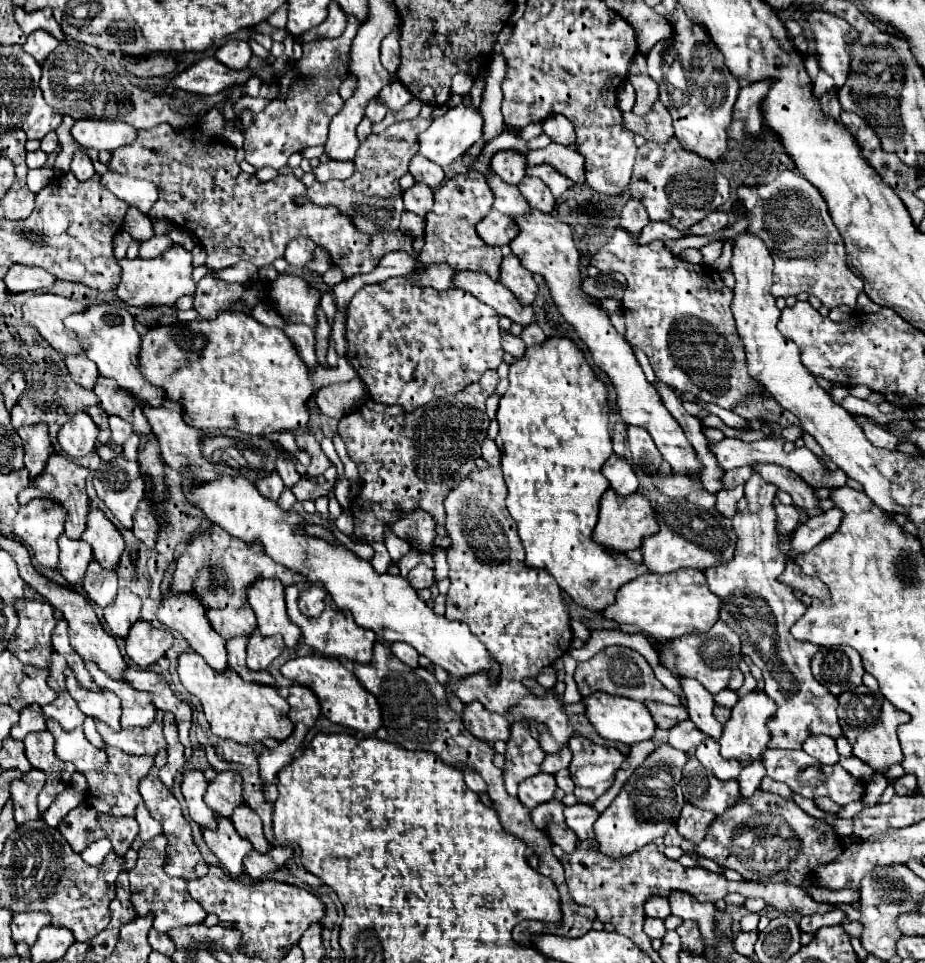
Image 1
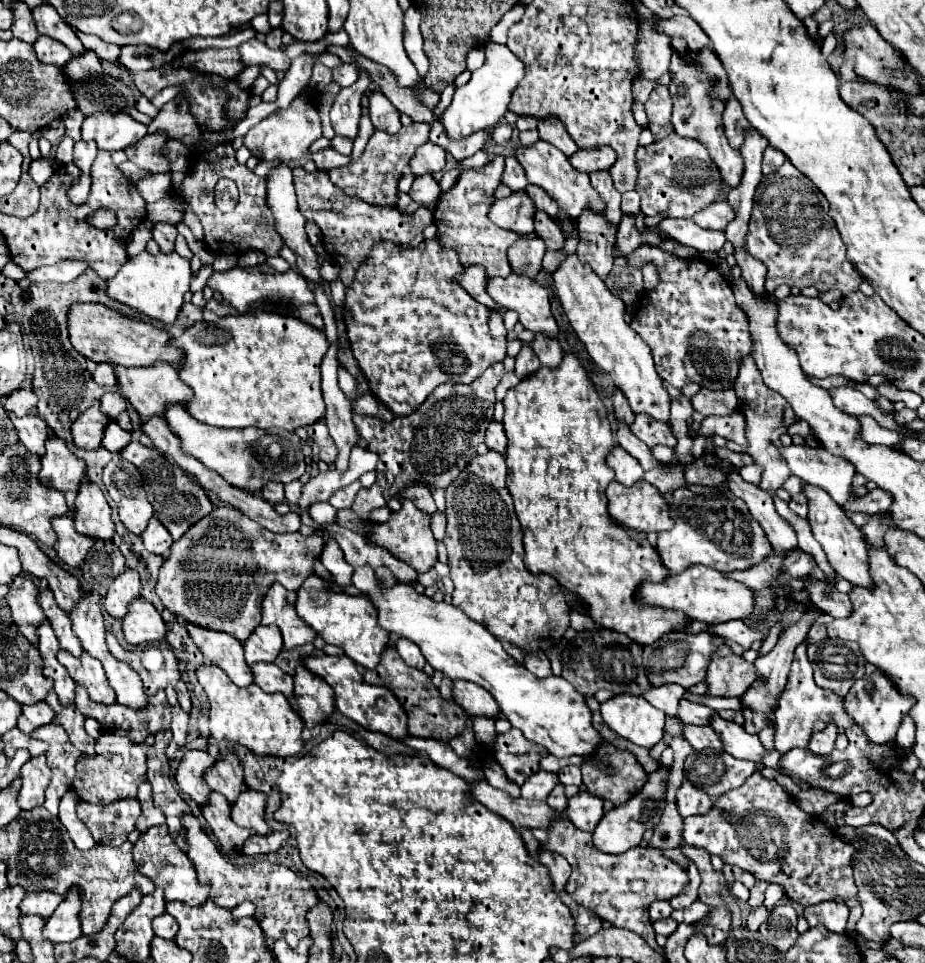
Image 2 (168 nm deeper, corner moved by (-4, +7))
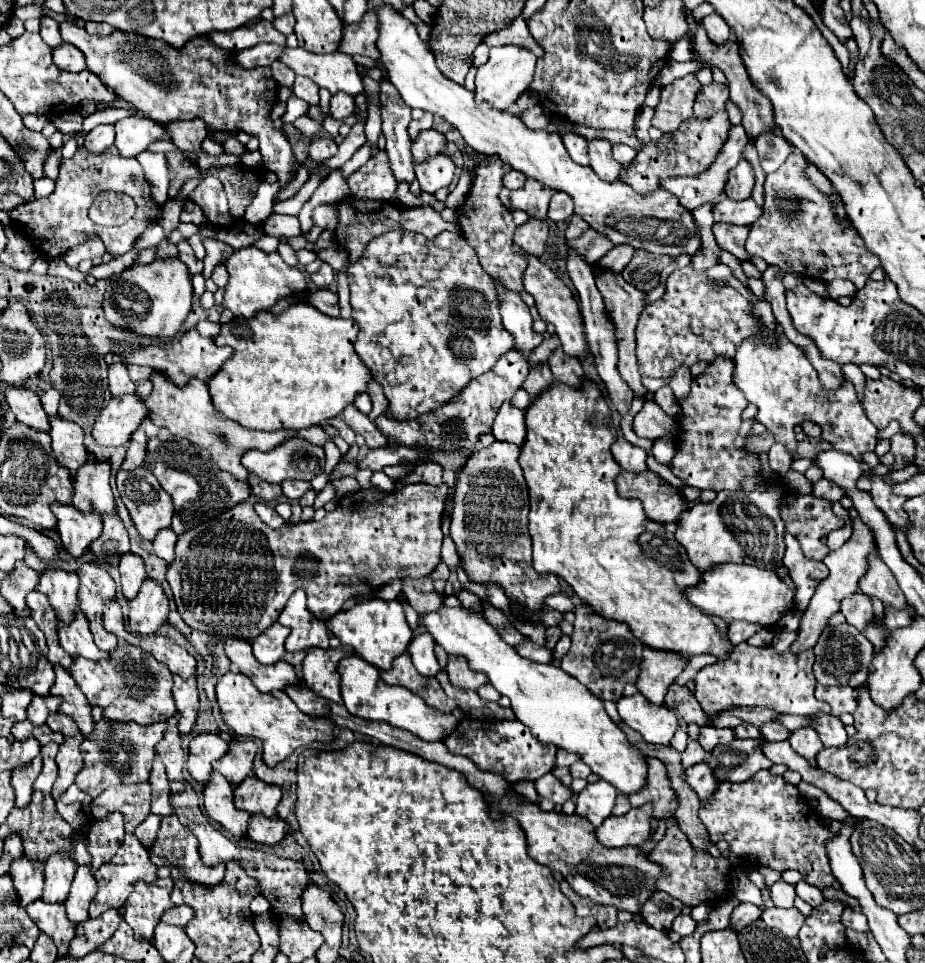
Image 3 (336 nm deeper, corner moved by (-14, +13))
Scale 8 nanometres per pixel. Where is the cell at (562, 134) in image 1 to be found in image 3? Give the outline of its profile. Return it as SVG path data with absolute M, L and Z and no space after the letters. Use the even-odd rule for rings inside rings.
M561 132L561 138L563 138L563 144L569 152L569 156L577 162L577 164L583 164L583 166L589 166L589 156L587 156L587 140L573 134L573 132Z

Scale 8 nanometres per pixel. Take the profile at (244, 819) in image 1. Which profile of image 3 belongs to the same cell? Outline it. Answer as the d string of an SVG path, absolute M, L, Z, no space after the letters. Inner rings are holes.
M249 776L239 784L239 788L233 790L233 802L239 810L245 810L249 814L265 814L275 816L275 808L281 800L281 790L277 786L261 782L257 776Z

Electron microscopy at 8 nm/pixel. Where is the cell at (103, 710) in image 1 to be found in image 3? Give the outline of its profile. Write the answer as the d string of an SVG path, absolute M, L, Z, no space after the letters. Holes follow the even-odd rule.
M79 608L75 612L75 620L71 624L63 624L59 620L57 634L59 634L59 644L71 656L83 656L83 658L89 658L89 660L107 658L107 652L103 652L95 646L87 618L83 616L83 612Z

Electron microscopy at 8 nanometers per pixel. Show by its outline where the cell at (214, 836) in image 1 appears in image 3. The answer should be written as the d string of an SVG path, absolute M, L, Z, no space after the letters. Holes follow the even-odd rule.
M211 772L209 784L205 784L203 790L203 804L209 814L217 824L221 824L231 836L237 840L247 834L247 822L249 814L243 810L237 810L233 804L233 788L219 776L219 772Z

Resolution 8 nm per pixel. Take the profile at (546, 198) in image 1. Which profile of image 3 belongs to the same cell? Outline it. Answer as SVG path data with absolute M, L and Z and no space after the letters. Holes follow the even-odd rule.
M555 192L549 204L549 220L563 222L569 220L571 216L573 216L573 200L563 192Z

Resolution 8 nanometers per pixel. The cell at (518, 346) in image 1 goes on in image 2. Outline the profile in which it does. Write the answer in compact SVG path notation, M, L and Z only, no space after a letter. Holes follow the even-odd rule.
M523 342L521 352L519 352L519 356L517 356L515 360L517 360L517 366L515 366L515 374L517 374L517 376L527 376L527 374L531 374L533 370L537 370L537 368L541 366L539 358L537 358L535 352L531 350L531 346L525 344L525 342Z

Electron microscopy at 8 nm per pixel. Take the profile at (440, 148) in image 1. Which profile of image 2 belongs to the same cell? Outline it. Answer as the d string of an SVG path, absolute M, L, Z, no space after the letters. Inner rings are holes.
M488 42L483 48L485 64L471 74L471 80L455 90L451 106L441 114L441 124L451 140L463 140L479 130L493 128L507 112L511 92L523 78L523 62L519 62L506 45Z

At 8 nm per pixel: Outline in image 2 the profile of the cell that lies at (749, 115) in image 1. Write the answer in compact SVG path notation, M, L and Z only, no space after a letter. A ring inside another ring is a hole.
M731 98L727 102L727 108L723 112L723 126L725 126L725 134L731 142L731 146L741 148L741 142L745 142L745 132L749 128L749 120L745 118L745 114L741 110L741 102L737 102L737 98Z

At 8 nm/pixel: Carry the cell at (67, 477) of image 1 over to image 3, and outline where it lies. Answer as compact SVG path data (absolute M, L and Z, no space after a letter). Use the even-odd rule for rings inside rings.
M51 418L49 436L53 440L53 454L57 462L71 470L75 476L77 468L87 462L87 448L83 444L83 430L79 424L65 418Z

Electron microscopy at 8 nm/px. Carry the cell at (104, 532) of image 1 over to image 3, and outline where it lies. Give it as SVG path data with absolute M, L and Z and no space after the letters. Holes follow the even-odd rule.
M105 460L85 462L73 478L73 506L81 512L111 516L115 512L113 490L109 486L111 466Z

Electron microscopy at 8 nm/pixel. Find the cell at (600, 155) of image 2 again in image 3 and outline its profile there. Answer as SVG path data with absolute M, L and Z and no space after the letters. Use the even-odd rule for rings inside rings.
M615 144L615 146L613 146L613 158L615 158L619 164L629 164L635 156L637 156L637 150L633 150L633 148L629 148L629 146L623 146L623 144Z

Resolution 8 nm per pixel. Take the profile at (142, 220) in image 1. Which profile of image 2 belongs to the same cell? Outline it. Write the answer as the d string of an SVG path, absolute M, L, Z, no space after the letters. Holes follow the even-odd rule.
M157 222L157 224L153 224L151 232L153 232L153 240L161 246L161 252L173 252L173 242L175 242L175 236L177 236L175 226Z

